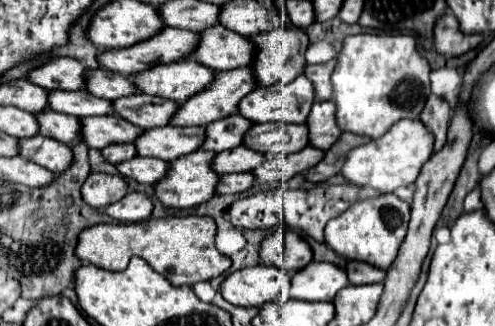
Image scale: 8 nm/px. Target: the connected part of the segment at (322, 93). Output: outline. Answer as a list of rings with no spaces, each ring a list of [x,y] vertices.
[[[329,61],[329,63],[323,63],[323,65],[307,65],[303,69],[303,75],[313,83],[315,87],[315,99],[317,101],[325,101],[329,99],[329,73],[333,71],[333,65],[335,61]]]

